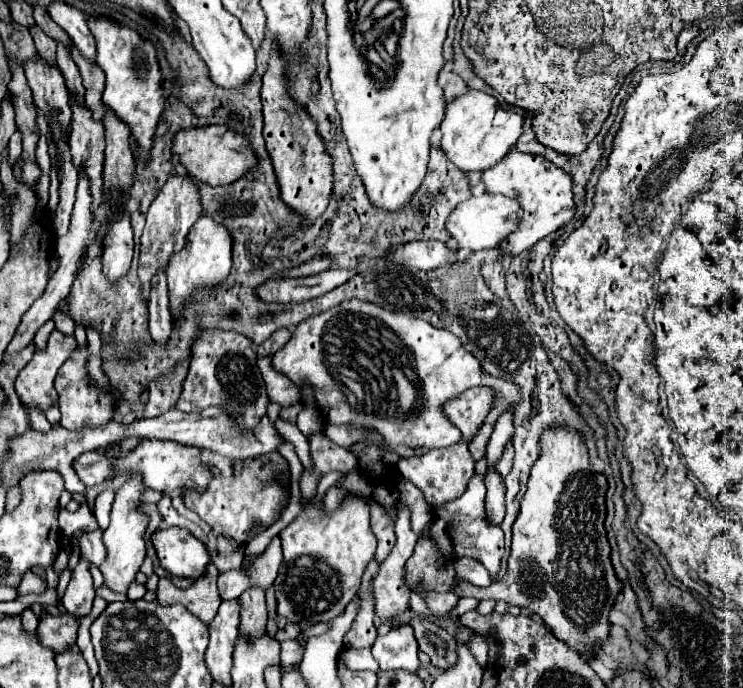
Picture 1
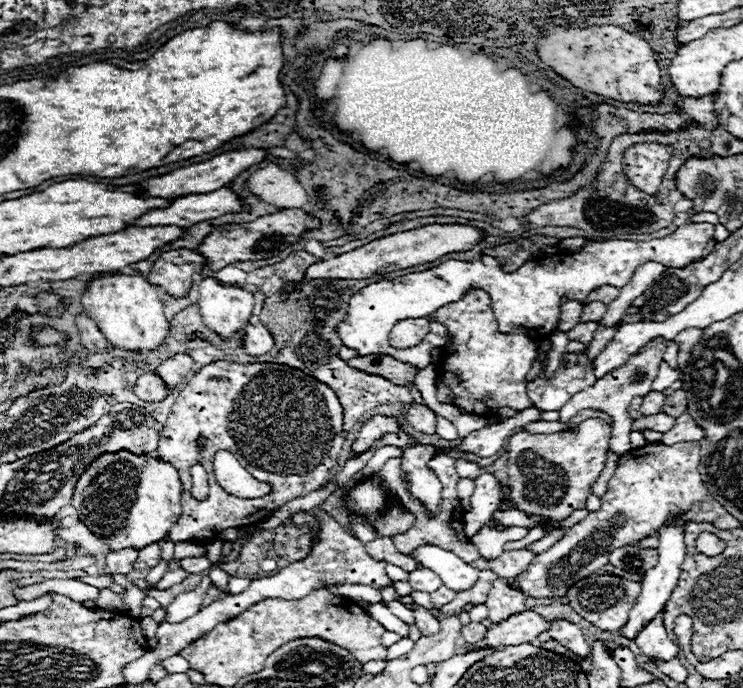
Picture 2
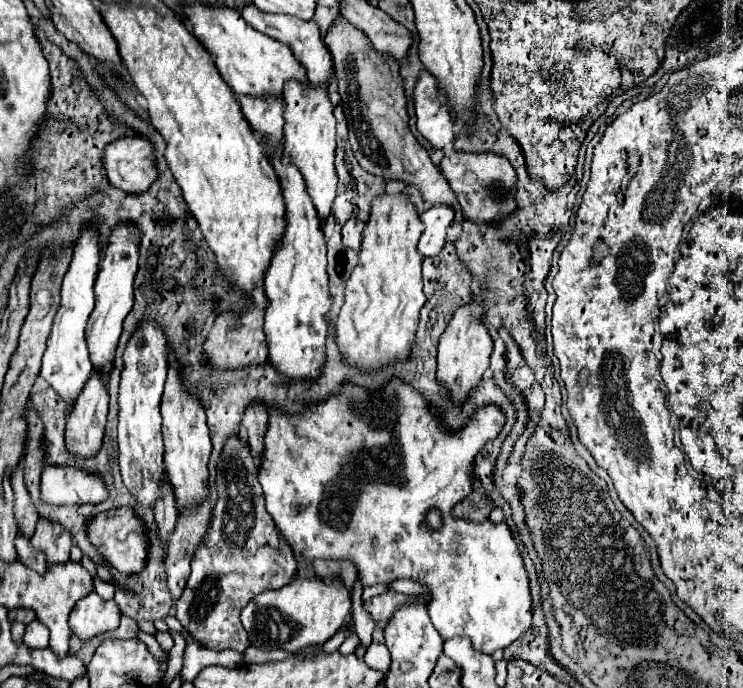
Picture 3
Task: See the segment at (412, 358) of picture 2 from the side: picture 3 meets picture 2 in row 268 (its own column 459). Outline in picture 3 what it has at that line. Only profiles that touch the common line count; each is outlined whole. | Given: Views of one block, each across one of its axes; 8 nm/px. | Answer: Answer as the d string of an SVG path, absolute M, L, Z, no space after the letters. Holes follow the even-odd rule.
M390 378L378 390L366 390L366 388L362 388L362 386L354 384L354 382L344 382L340 386L340 392L334 392L332 396L324 398L320 404L306 406L296 414L286 414L286 412L276 410L272 406L272 410L268 410L268 430L266 430L266 436L264 436L264 458L262 458L260 476L258 476L258 480L262 484L262 490L264 490L264 496L266 496L266 510L274 518L276 526L280 528L280 532L284 534L288 544L292 546L294 556L296 556L296 560L298 560L298 564L302 568L310 570L310 564L312 564L314 558L352 560L356 564L356 568L358 568L358 580L364 586L392 582L392 580L400 580L400 578L418 580L420 584L424 584L432 592L432 601L428 605L428 614L434 628L440 632L440 636L444 640L454 638L454 636L468 636L472 640L474 648L480 648L480 652L492 654L496 648L506 648L508 644L512 644L516 638L520 638L532 626L532 596L530 596L528 572L524 568L524 560L522 560L522 554L518 550L518 544L514 542L506 522L500 522L500 524L494 524L490 520L468 522L468 520L456 518L452 514L452 508L472 492L474 460L482 452L484 444L488 440L494 440L500 434L504 422L506 422L506 418L504 418L504 412L502 412L500 406L484 404L482 408L478 408L472 414L468 424L462 426L460 430L456 430L456 432L444 430L442 424L440 424L438 412L432 412L430 402L426 400L426 396L420 394L410 382L404 382L400 378ZM432 508L438 510L440 516L442 516L442 526L436 528L436 530L426 526L426 514Z

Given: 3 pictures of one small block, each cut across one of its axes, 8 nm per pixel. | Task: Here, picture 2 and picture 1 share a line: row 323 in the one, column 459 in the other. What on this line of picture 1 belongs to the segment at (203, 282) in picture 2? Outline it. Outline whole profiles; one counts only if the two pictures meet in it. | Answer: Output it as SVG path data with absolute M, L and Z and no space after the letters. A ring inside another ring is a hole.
M480 194L470 196L468 200L460 202L446 220L446 230L452 238L456 238L458 248L464 252L474 250L486 250L486 248L498 248L500 240L516 230L516 224L520 222L520 206L516 200L506 198L502 194Z

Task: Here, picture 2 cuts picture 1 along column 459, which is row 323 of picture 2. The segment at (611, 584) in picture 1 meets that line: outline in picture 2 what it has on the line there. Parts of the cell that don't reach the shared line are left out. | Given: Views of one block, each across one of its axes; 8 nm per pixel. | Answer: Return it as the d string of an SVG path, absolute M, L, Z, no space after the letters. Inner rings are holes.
M580 322L572 330L568 330L566 334L568 334L568 340L576 340L576 342L588 344L592 340L594 332L596 332L596 322Z

